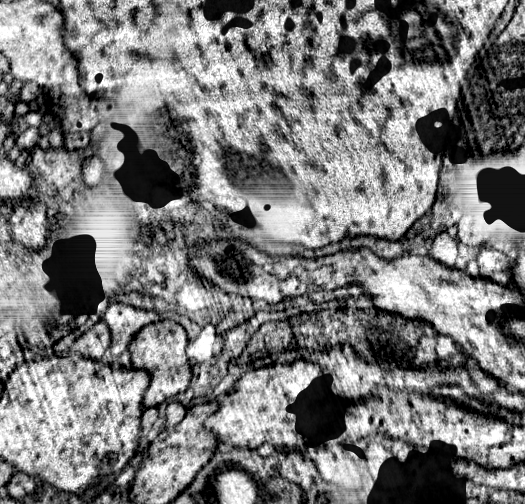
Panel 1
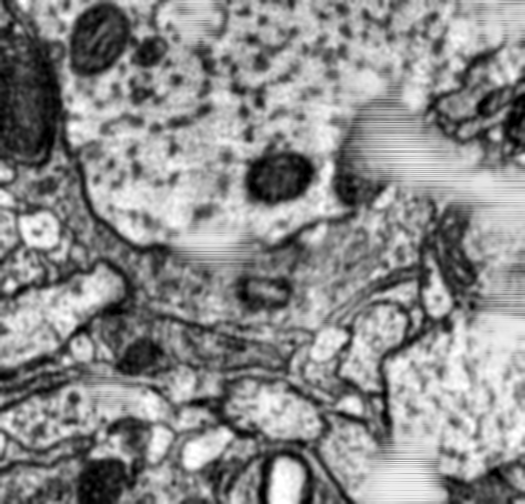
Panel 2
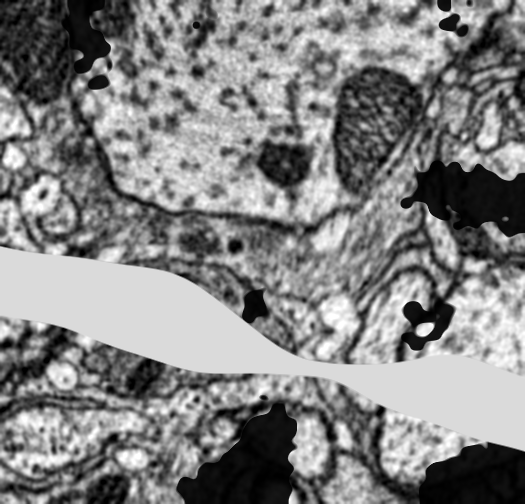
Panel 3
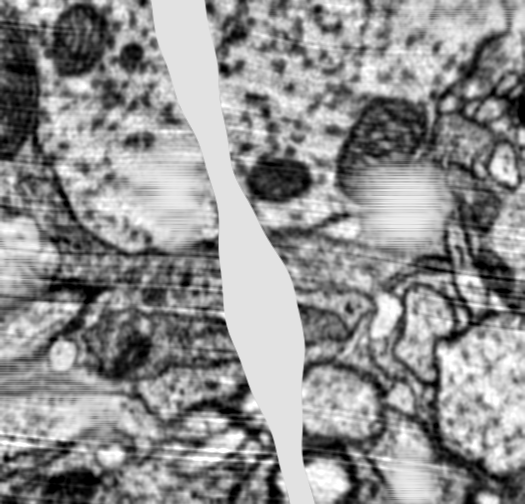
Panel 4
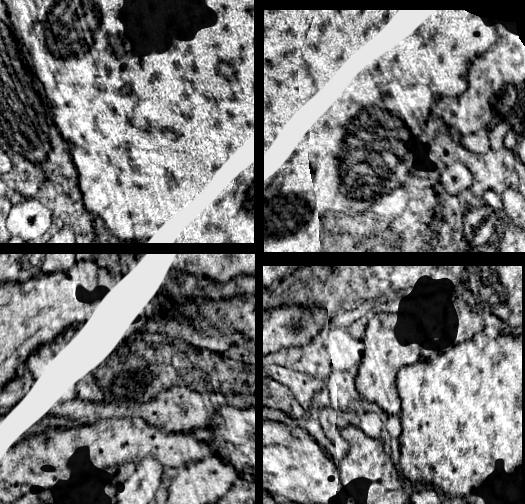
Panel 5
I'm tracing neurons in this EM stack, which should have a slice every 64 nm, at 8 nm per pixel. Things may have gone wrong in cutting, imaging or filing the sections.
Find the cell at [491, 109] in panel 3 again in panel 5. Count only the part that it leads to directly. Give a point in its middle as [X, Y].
[523, 214]

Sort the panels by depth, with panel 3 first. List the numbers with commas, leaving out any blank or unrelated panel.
3, 4, 2, 5, 1

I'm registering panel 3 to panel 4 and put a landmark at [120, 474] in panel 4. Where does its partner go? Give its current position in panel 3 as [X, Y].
[138, 479]

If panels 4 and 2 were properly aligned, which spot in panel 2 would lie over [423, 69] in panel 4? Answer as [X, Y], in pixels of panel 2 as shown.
[419, 73]

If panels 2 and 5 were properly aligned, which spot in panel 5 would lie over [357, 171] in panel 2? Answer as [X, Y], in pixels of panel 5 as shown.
[355, 175]

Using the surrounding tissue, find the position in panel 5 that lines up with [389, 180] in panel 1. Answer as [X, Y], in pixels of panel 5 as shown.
[134, 173]

